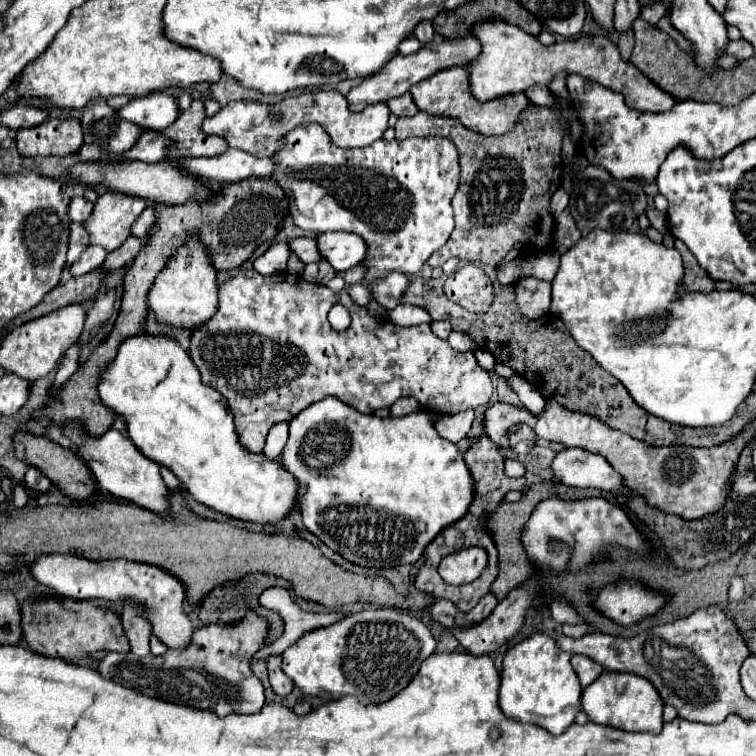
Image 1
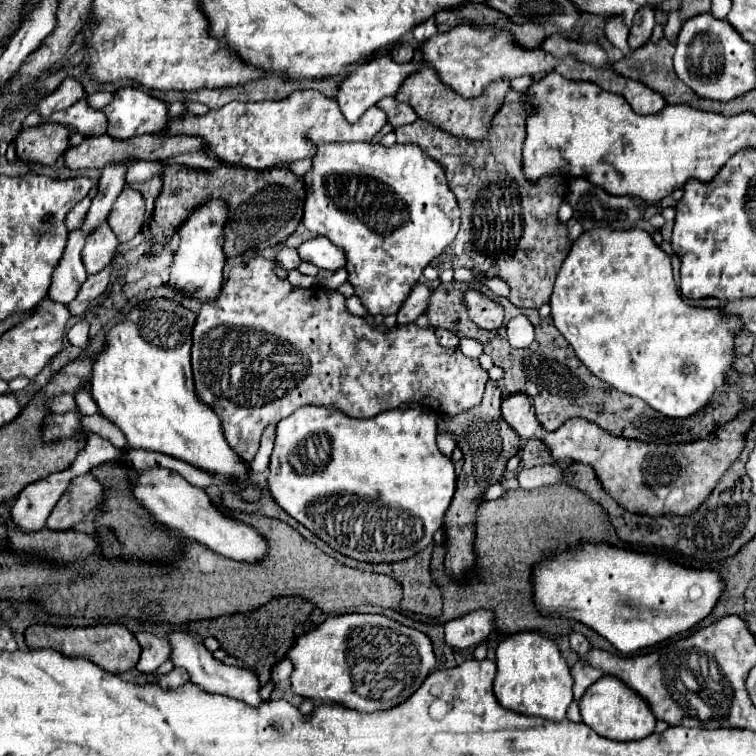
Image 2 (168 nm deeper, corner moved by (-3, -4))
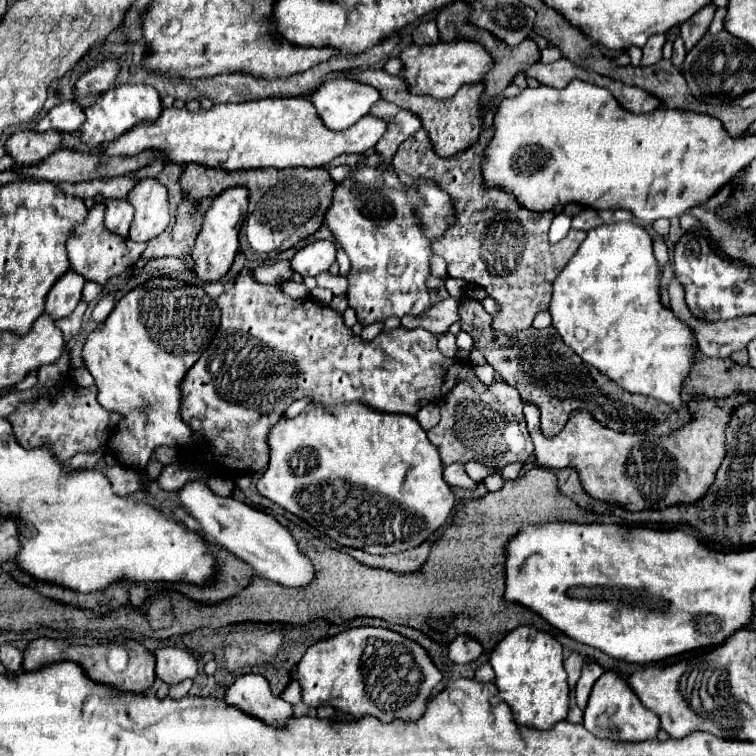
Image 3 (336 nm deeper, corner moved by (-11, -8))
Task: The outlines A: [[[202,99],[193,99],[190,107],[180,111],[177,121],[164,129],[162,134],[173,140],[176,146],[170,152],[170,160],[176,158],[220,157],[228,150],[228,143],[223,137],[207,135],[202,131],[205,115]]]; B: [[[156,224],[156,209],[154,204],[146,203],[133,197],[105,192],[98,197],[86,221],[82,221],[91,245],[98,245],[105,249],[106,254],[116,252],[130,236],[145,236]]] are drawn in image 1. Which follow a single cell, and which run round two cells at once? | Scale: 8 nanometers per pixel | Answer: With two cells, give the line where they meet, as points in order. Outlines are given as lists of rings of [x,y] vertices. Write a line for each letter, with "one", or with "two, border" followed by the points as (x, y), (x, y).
A: one
B: two, border (148, 203), (132, 225), (132, 235)

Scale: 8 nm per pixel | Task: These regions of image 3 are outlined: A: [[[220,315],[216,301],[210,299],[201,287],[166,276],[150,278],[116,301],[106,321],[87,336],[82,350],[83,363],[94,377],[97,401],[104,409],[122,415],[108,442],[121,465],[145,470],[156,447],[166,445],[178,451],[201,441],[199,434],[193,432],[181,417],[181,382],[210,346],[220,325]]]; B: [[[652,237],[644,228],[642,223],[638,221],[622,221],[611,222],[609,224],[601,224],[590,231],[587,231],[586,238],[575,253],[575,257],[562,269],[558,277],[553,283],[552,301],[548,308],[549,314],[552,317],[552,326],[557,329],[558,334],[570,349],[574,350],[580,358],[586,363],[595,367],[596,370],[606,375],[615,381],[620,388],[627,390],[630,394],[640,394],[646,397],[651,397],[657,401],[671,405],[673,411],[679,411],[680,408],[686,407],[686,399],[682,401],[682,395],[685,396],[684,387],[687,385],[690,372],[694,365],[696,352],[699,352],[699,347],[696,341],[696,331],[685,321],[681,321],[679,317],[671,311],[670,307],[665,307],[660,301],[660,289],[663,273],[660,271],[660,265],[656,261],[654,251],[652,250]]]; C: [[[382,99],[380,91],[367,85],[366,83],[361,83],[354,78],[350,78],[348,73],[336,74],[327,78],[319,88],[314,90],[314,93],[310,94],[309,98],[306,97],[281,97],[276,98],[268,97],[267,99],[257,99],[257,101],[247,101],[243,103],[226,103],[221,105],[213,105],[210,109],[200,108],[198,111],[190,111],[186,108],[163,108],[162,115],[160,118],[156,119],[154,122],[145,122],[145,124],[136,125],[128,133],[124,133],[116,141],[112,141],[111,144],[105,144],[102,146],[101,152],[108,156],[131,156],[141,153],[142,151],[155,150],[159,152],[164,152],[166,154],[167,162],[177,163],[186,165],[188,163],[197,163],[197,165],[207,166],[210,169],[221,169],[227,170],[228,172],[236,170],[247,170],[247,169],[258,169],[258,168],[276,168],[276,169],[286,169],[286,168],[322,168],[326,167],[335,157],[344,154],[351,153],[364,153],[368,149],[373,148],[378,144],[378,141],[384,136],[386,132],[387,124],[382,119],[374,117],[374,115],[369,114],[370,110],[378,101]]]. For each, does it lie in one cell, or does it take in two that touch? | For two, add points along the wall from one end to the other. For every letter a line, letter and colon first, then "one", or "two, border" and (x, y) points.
A: one
B: one
C: two, border (309, 97), (320, 119), (334, 130), (346, 128), (365, 114), (368, 114)

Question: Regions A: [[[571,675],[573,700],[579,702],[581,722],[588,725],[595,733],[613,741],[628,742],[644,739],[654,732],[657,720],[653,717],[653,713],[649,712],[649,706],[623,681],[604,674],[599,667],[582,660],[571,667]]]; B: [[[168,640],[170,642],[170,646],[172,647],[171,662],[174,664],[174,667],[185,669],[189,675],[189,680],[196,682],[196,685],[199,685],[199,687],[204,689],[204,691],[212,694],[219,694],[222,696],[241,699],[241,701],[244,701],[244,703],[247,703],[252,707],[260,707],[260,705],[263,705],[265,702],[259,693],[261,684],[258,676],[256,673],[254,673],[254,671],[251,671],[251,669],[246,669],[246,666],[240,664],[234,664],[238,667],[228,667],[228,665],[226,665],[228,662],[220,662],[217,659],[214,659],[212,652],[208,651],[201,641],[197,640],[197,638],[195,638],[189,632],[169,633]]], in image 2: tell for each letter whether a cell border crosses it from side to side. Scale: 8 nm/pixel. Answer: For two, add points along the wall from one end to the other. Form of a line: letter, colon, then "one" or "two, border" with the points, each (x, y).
A: two, border (604, 675), (583, 693), (579, 702)
B: one

